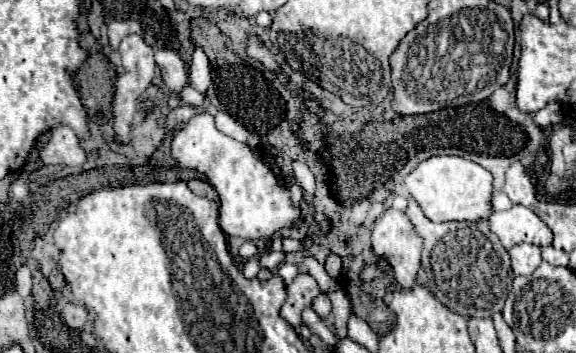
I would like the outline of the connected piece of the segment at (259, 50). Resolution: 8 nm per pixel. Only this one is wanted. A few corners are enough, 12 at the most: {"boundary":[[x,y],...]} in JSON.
{"boundary":[[248,37],[248,55],[278,69],[274,55],[258,41]]}

